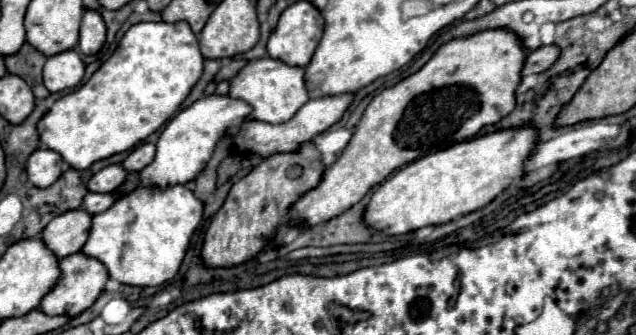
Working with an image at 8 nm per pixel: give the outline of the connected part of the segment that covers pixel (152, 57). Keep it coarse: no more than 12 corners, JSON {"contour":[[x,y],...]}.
{"contour":[[140,22],[40,118],[74,170],[134,148],[202,76],[188,22]]}

